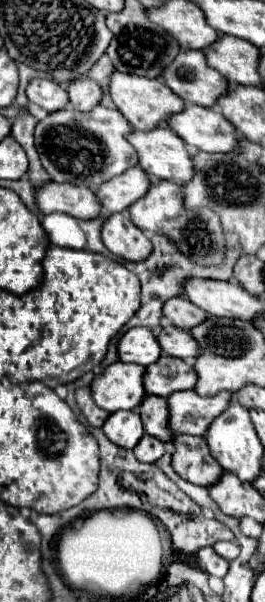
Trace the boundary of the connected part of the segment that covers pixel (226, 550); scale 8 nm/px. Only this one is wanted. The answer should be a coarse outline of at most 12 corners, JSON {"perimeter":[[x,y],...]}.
{"perimeter":[[217,542],[213,546],[221,558],[229,562],[239,556],[233,542]]}

